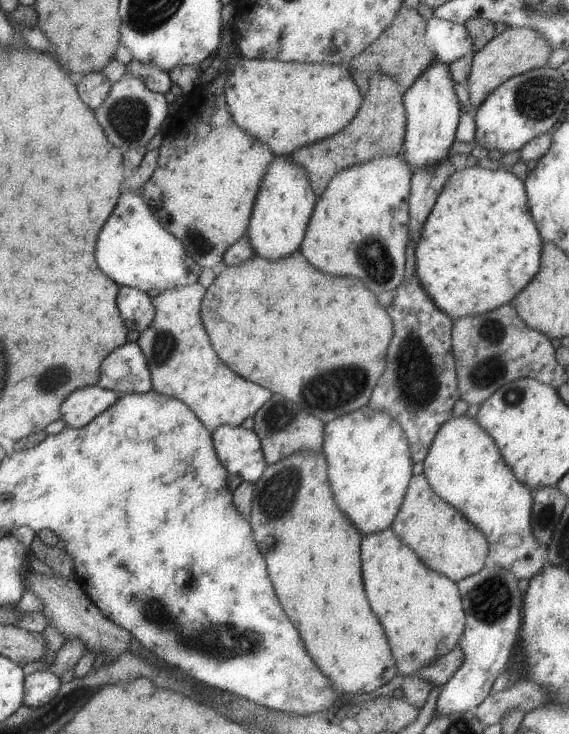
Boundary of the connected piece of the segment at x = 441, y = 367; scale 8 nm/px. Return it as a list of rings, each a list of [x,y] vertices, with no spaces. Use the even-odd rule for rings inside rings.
[[[415,274],[406,283],[401,282],[396,286],[395,298],[387,306],[387,314],[392,320],[392,337],[386,350],[383,374],[376,380],[367,405],[374,408],[374,411],[388,412],[388,415],[400,424],[408,442],[412,462],[422,462],[435,433],[452,416],[451,408],[455,401],[460,399],[456,366],[450,345],[453,320],[433,304]]]

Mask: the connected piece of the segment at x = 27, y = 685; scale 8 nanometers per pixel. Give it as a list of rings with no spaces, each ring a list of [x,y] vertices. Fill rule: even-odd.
[[[48,669],[33,672],[23,678],[22,704],[35,708],[41,707],[56,695],[59,687],[59,677]]]

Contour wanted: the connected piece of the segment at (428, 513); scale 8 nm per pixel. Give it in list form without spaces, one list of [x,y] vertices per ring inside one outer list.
[[[423,473],[411,475],[402,503],[390,527],[398,539],[411,548],[427,568],[450,578],[453,582],[479,572],[487,562],[486,536],[469,523],[456,508],[441,500],[432,491]]]

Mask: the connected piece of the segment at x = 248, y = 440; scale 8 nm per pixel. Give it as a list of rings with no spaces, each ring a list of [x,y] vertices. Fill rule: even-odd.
[[[222,424],[210,432],[214,449],[228,472],[254,483],[266,467],[260,440],[251,429]]]

